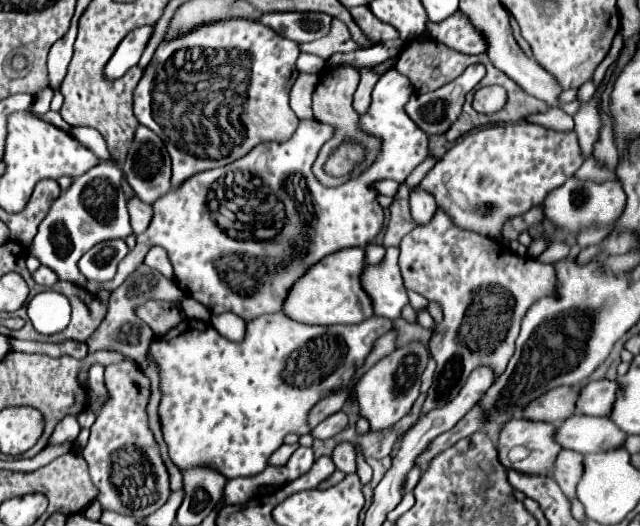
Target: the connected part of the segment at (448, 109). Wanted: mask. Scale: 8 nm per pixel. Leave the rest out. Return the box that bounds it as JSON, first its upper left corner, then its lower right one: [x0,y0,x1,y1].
[406,64,486,135]

